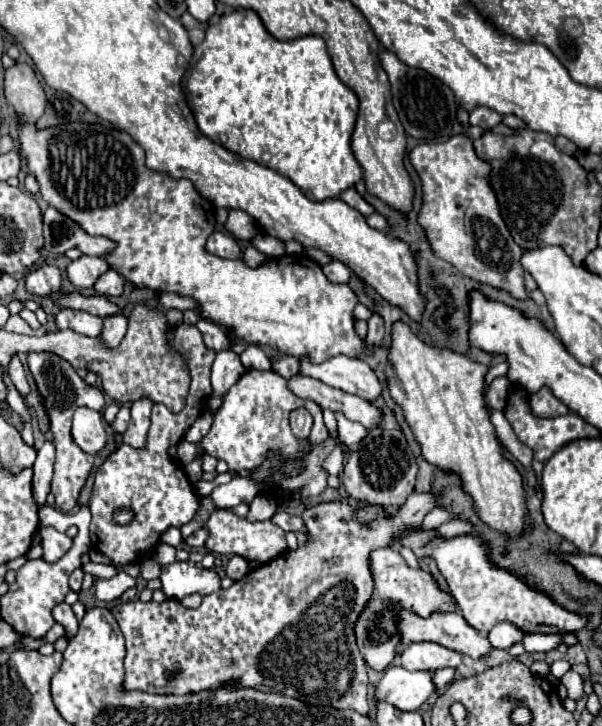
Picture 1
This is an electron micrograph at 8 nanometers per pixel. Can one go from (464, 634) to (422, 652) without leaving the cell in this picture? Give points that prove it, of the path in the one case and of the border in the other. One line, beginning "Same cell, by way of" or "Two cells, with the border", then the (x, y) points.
Two cells, with the border (398, 651), (404, 650), (412, 643), (434, 642), (448, 649), (453, 649), (462, 655)

